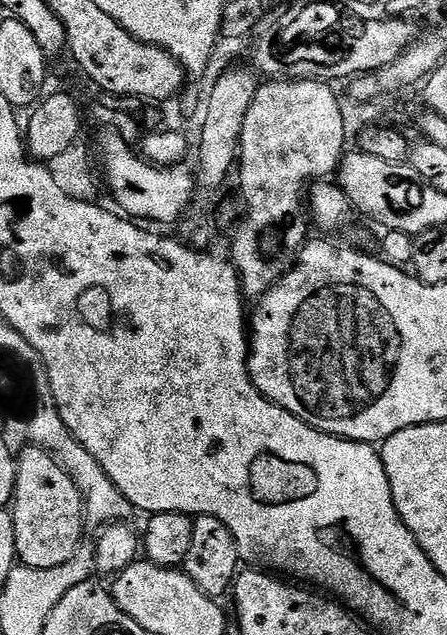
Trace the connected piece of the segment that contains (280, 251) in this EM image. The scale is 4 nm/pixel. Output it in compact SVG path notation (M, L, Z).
M276 79L266 80L258 84L257 94L251 103L251 111L247 111L247 119L243 123L243 135L241 136L241 148L239 150L239 173L241 169L241 197L245 200L246 209L240 214L236 222L233 234L233 254L231 260L237 268L237 274L241 276L241 291L246 298L259 299L267 291L271 291L297 264L297 258L301 255L301 249L310 240L311 217L307 212L307 190L316 182L324 182L332 178L338 172L341 158L347 152L345 146L345 113L333 94L334 86L323 81L279 81Z

